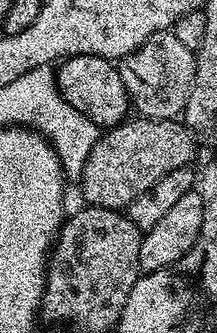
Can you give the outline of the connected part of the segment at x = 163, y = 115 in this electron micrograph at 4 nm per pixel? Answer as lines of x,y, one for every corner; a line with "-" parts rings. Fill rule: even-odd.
157,33
149,37
141,47
119,60
118,70
133,108
141,116
157,121
172,121
183,112
188,91
196,76
196,57
173,33

